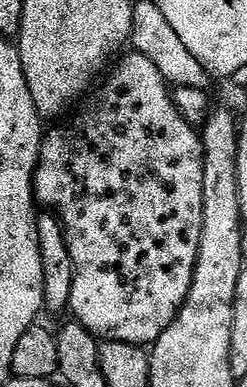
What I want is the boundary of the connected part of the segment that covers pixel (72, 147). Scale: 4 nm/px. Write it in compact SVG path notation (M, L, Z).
M136 52L126 53L121 60L117 67L112 67L113 75L105 83L100 83L101 91L97 95L92 95L93 103L86 108L82 118L75 119L70 126L61 126L58 130L53 130L50 134L48 131L44 135L41 156L37 161L37 172L33 180L33 192L36 201L42 207L56 213L61 220L62 228L65 229L65 239L71 252L74 273L69 301L72 317L98 340L149 348L159 340L159 336L163 336L163 332L167 332L167 328L176 320L177 313L187 300L187 292L191 292L191 280L199 256L199 236L203 232L203 148L200 133L194 126L187 124L183 116L179 116L179 108L175 108L164 73L155 68L155 64L147 60L147 56Z

